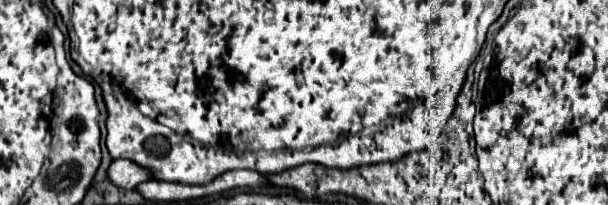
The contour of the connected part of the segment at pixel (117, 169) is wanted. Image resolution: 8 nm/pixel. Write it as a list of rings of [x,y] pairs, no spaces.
[[[116,159],[108,167],[108,179],[120,189],[136,189],[138,183],[150,179],[150,173],[148,173],[148,169],[136,165],[134,161]]]

